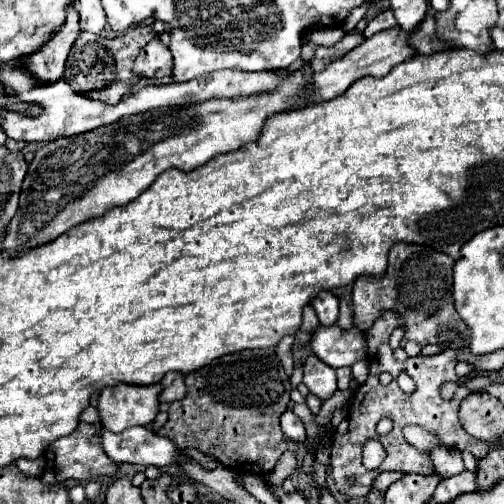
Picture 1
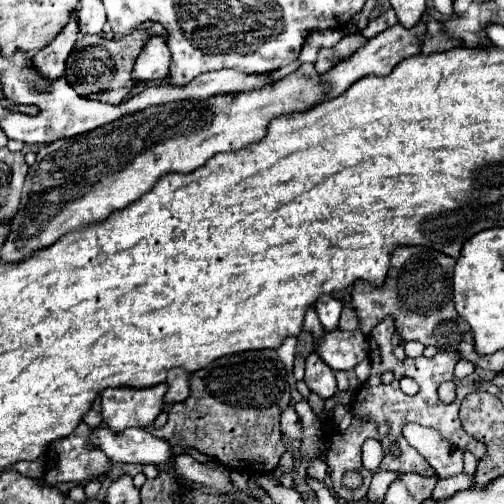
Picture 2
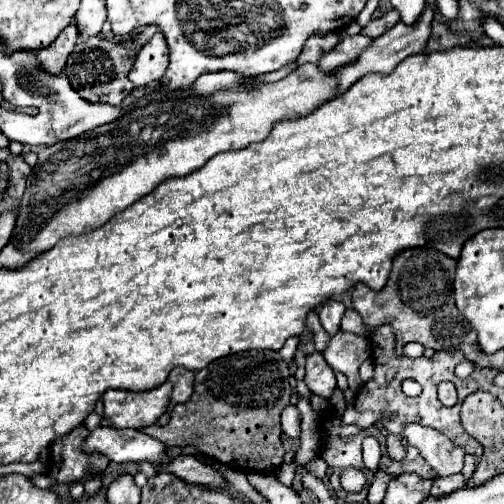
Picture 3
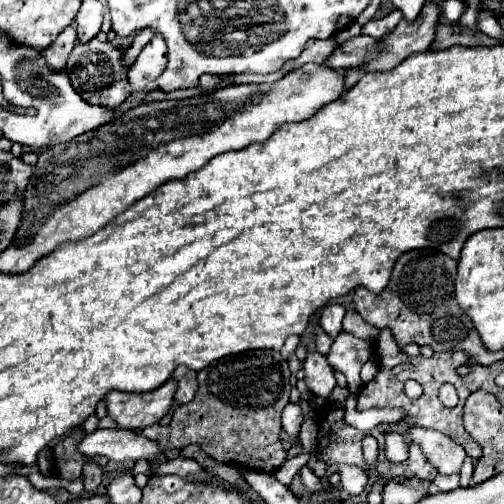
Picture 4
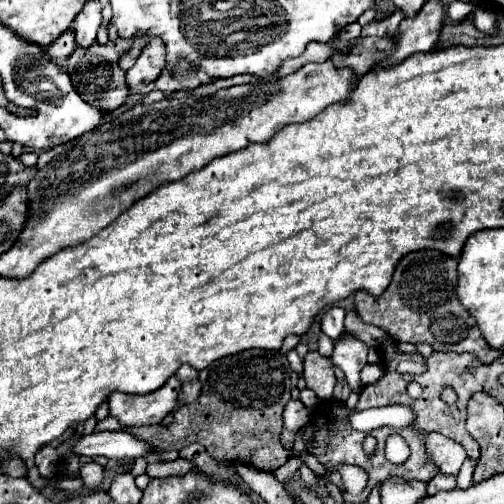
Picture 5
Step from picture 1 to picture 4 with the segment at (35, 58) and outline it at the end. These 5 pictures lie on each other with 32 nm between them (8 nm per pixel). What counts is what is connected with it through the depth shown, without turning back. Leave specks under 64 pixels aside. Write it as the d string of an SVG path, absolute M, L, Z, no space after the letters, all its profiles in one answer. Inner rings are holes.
M68 26L46 50L42 50L42 56L54 70L62 70L74 46L76 46L76 28Z

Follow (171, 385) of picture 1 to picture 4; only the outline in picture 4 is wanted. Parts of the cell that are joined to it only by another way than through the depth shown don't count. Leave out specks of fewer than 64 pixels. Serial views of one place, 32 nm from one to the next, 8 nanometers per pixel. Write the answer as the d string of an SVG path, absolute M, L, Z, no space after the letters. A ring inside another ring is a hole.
M178 366L174 370L174 380L178 382L176 390L176 404L188 404L196 396L196 372L188 366Z

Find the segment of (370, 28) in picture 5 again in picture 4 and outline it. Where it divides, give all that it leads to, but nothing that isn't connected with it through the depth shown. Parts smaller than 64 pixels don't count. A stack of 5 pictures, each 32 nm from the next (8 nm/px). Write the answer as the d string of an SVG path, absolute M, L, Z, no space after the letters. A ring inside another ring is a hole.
M394 10L390 12L386 18L382 20L370 20L366 26L362 26L362 34L368 34L368 36L374 36L374 38L380 38L380 36L386 36L388 32L392 32L392 28L396 28L396 24L402 20L402 12L400 10Z

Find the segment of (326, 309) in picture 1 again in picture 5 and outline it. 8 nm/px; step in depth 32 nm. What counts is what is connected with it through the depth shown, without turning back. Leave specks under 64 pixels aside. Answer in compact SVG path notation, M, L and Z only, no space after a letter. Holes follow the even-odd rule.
M332 306L322 316L322 332L332 340L338 340L344 334L344 308Z

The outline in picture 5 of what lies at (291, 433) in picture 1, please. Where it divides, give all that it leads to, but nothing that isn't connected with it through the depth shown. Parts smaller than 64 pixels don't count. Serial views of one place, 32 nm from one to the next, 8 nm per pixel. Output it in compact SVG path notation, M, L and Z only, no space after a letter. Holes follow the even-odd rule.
M290 400L284 408L284 428L298 432L310 420L310 410L300 400Z

